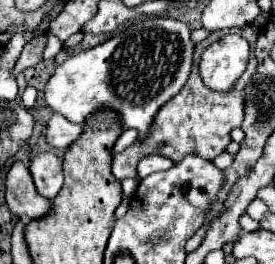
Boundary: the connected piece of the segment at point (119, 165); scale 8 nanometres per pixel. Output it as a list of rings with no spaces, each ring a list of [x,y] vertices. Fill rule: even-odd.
[[[248,24],[248,26],[242,26],[242,28],[230,28],[226,30],[228,34],[240,34],[242,38],[248,40],[250,44],[250,60],[248,60],[248,68],[244,70],[244,74],[236,80],[234,84],[234,90],[228,92],[228,94],[218,94],[218,92],[212,92],[212,90],[206,90],[200,74],[198,74],[198,62],[200,62],[200,56],[202,52],[212,44],[220,36],[220,31],[211,33],[204,42],[200,42],[196,48],[194,48],[194,62],[192,62],[192,72],[190,72],[190,78],[186,82],[186,86],[174,96],[170,98],[170,102],[166,102],[158,114],[154,116],[154,122],[152,122],[152,128],[150,128],[150,134],[142,140],[136,140],[132,146],[128,146],[126,150],[114,154],[114,160],[112,160],[112,172],[118,180],[124,180],[124,178],[134,178],[136,176],[136,164],[140,158],[144,158],[146,154],[156,154],[158,150],[168,150],[170,158],[180,162],[184,156],[188,154],[196,154],[196,156],[202,156],[206,160],[214,160],[218,154],[222,154],[230,142],[230,130],[240,126],[242,124],[242,118],[244,118],[244,104],[242,104],[242,88],[246,86],[246,82],[250,82],[250,78],[254,76],[254,70],[256,70],[256,58],[252,54],[252,48],[254,48],[254,42],[258,38],[258,30]]]

